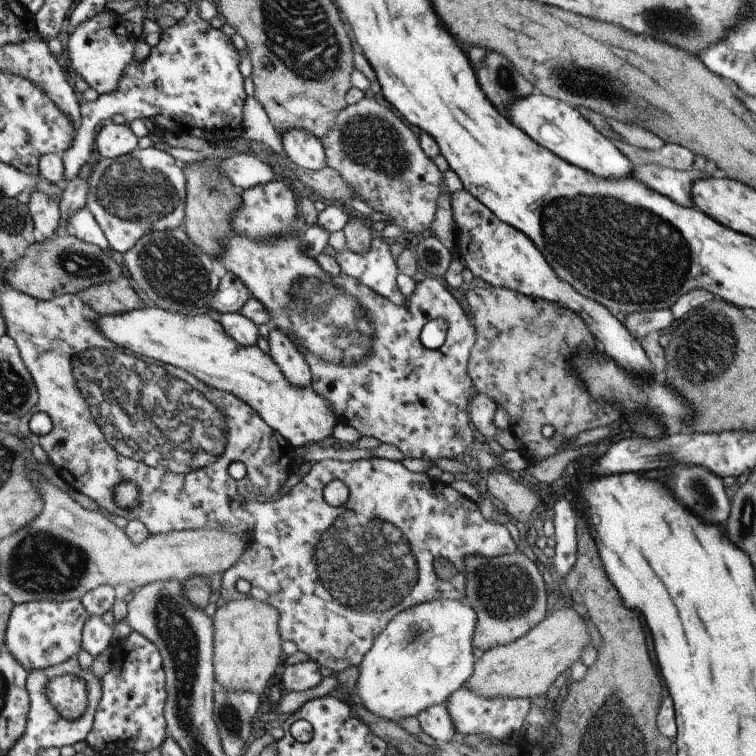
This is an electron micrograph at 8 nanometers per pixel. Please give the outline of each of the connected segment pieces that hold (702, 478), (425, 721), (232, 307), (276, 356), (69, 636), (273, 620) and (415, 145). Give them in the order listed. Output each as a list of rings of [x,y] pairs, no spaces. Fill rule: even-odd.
[[[672,468],[676,474],[666,484],[676,492],[684,506],[688,506],[700,518],[720,524],[730,514],[730,500],[724,492],[722,480],[710,474],[708,468]]]
[[[444,703],[422,710],[417,717],[422,731],[432,737],[437,744],[449,743],[456,739],[456,728]]]
[[[226,272],[220,279],[211,308],[220,314],[236,313],[251,296],[244,284],[232,272]]]
[[[270,329],[268,341],[270,357],[280,368],[280,374],[290,382],[290,386],[308,388],[312,385],[310,366],[304,360],[303,352],[282,330]]]
[[[80,600],[31,601],[13,605],[7,623],[5,648],[8,648],[8,652],[16,658],[18,664],[26,668],[27,673],[30,673],[30,670],[57,666],[72,656],[78,657],[81,650],[82,628],[89,616]]]
[[[252,598],[228,601],[213,617],[213,668],[215,684],[228,692],[262,694],[284,656],[278,630],[280,612]]]
[[[364,98],[356,104],[348,105],[340,112],[336,124],[332,130],[328,130],[328,136],[324,136],[321,142],[327,167],[340,172],[358,199],[363,200],[374,212],[386,214],[390,224],[398,226],[405,233],[427,233],[435,220],[443,173],[420,148],[416,130],[400,116],[396,116],[396,112],[386,102],[378,98]]]

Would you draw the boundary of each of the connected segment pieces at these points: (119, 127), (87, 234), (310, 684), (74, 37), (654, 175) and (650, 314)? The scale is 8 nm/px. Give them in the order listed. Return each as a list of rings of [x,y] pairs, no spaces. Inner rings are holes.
[[[117,120],[115,124],[104,124],[100,134],[96,136],[95,148],[100,158],[114,158],[132,153],[138,148],[139,138],[132,132],[128,124]]]
[[[86,207],[80,208],[76,214],[72,214],[63,230],[65,234],[98,246],[100,250],[111,254],[110,244],[108,244],[106,236],[102,233],[98,222]]]
[[[313,659],[292,666],[286,665],[286,669],[282,672],[282,692],[284,694],[292,691],[304,692],[318,686],[322,680],[320,666]]]
[[[105,9],[98,14],[91,15],[86,22],[72,27],[69,33],[68,58],[78,77],[85,80],[99,95],[110,94],[112,91],[118,90],[124,70],[134,60],[136,43],[136,39],[130,35],[127,29],[123,16]]]
[[[643,163],[634,166],[632,174],[650,190],[668,196],[676,204],[692,207],[692,184],[702,179],[702,172],[693,168],[691,170],[673,170],[653,163]]]
[[[652,310],[636,312],[626,315],[623,324],[626,329],[636,336],[657,336],[661,331],[668,329],[673,324],[674,316],[670,310]]]

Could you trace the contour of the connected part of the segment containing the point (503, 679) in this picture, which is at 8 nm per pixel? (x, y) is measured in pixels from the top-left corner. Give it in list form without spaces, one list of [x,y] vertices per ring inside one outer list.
[[[568,605],[567,608],[556,610],[537,626],[528,630],[521,638],[509,644],[486,650],[482,657],[476,660],[474,672],[464,688],[476,692],[480,698],[532,698],[544,695],[548,688],[554,685],[558,676],[568,675],[570,666],[580,661],[580,654],[584,648],[590,646],[591,638],[586,620]]]

